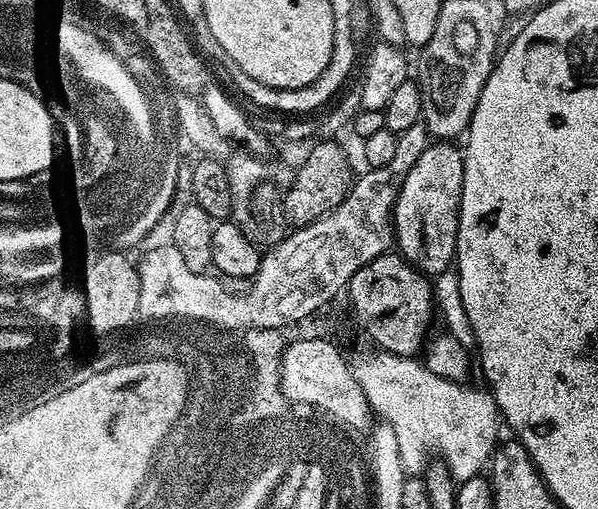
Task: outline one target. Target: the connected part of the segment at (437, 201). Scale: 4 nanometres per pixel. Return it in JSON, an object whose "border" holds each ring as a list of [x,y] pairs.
{"border":[[[440,139],[435,143],[430,143],[426,147],[426,151],[422,151],[422,155],[418,155],[418,163],[414,163],[414,167],[410,167],[410,171],[406,175],[406,179],[402,183],[402,187],[398,191],[398,197],[392,208],[392,231],[394,234],[394,245],[401,257],[413,265],[418,272],[423,273],[429,279],[435,279],[440,273],[445,272],[453,266],[456,259],[456,240],[458,239],[458,219],[460,218],[460,200],[462,199],[462,183],[464,182],[464,155],[459,148],[455,149],[455,144],[449,143],[447,140]]]}

